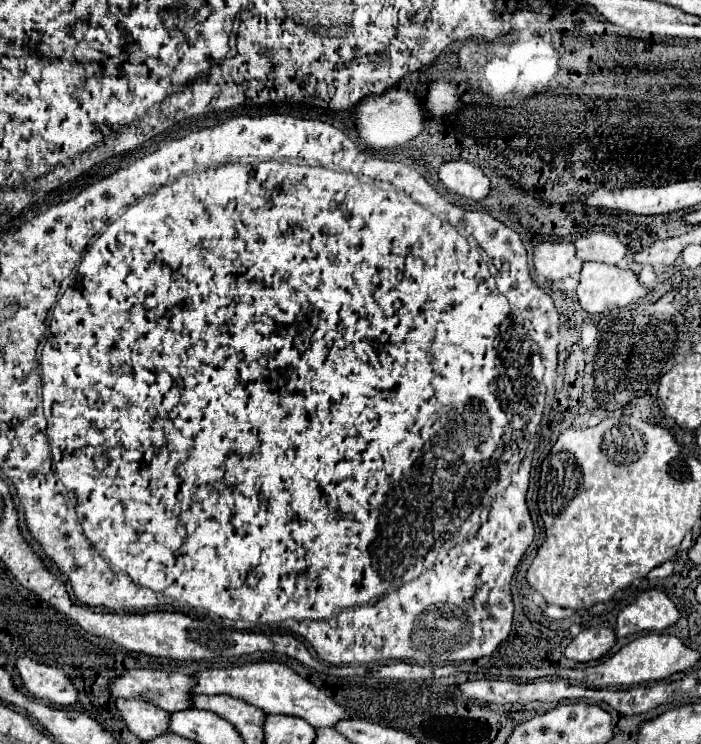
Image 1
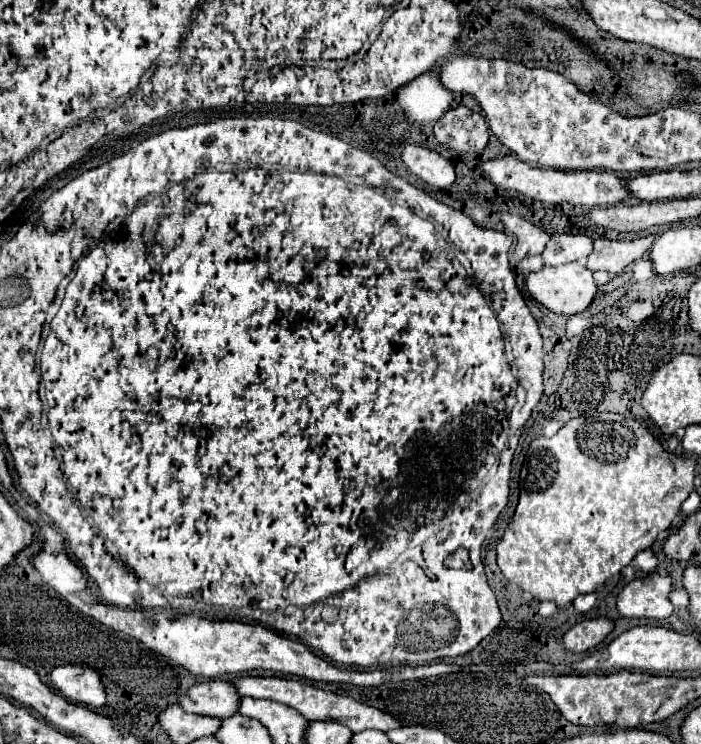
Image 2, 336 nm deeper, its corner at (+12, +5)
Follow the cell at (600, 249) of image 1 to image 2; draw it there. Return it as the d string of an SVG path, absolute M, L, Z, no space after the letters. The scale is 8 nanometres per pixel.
M552 235L548 241L548 247L544 249L542 257L546 265L560 265L560 263L572 263L572 261L584 261L592 253L592 243L588 235Z

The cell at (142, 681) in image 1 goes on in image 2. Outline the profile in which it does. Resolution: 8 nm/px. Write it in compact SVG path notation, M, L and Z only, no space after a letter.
M210 679L192 685L180 699L178 705L188 713L200 713L208 717L228 717L238 711L238 693L232 683Z

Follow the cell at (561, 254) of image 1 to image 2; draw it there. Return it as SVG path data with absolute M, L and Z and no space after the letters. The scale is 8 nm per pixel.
M502 213L502 223L504 229L508 233L516 235L516 249L514 249L514 259L522 261L526 257L532 255L540 255L550 239L550 235L546 231L542 231L540 227L532 225L530 221L518 217L518 215L510 215L510 213Z

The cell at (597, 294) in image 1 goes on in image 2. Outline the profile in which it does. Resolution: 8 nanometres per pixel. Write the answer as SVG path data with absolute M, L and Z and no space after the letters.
M568 263L568 265L558 265L558 267L546 265L542 271L530 273L526 277L526 289L538 303L542 303L550 311L562 313L562 315L576 315L576 313L584 311L594 301L596 291L598 291L592 271L588 271L588 267L584 267L582 263Z

